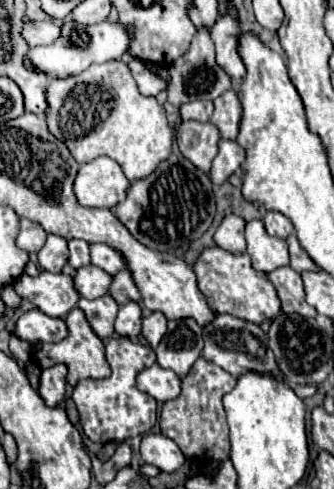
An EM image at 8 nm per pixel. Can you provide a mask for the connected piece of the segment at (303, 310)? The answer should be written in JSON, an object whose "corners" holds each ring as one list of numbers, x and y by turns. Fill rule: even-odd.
{"corners":[[282,267,276,269,274,273,268,273,268,277,278,291,284,313,316,317,316,309,310,309,310,305,306,303,306,291,302,285,302,277,298,273,294,273,290,267]]}

